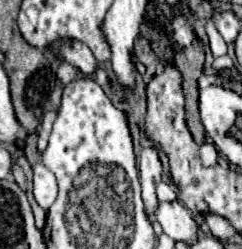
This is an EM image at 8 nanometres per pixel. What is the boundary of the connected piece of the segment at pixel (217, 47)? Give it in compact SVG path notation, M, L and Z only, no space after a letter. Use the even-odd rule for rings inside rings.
M212 16L204 20L204 28L206 28L206 34L208 34L208 38L210 38L212 54L214 54L214 56L224 56L224 54L226 54L226 42L224 42L224 38L220 36L220 32L218 32L216 22L214 22Z

